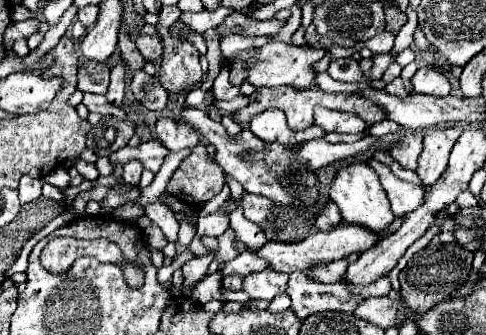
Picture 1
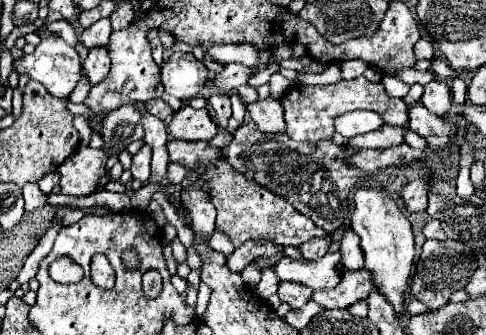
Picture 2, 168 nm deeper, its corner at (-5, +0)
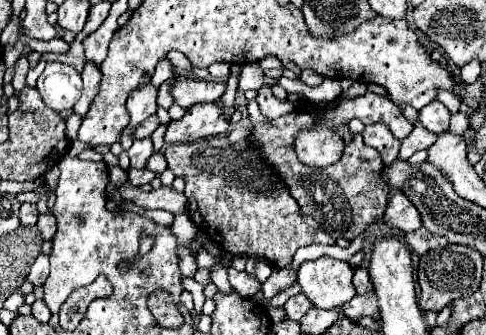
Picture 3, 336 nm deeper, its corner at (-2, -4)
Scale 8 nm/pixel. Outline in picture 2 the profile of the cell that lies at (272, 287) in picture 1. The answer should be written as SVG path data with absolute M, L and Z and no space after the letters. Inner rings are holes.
M279 282L279 290L277 296L287 302L291 308L301 308L309 298L311 298L313 290L309 286L297 284L297 282Z

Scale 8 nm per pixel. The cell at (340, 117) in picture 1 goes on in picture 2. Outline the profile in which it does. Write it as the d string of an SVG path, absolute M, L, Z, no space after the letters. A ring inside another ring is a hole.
M353 110L335 118L335 130L345 138L365 134L383 126L383 120L377 112L371 110Z

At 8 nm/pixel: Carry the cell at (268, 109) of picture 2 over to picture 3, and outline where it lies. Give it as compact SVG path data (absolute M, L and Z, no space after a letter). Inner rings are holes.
M262 86L262 88L258 90L256 102L260 104L260 110L262 110L262 114L264 114L268 120L276 120L276 118L288 114L288 112L294 108L292 102L288 102L288 100L278 100L278 98L272 94L272 88L270 88L270 86Z

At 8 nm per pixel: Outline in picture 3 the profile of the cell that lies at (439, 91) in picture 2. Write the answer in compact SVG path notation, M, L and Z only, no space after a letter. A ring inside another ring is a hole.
M434 102L432 106L426 106L420 110L420 122L430 132L444 132L450 124L450 112L442 102Z

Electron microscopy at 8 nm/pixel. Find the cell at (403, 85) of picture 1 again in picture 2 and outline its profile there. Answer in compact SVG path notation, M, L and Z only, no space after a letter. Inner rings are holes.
M423 102L407 104L407 114L409 114L409 128L415 130L419 136L423 136L431 148L445 148L449 138L455 134L455 126L431 114L423 106Z

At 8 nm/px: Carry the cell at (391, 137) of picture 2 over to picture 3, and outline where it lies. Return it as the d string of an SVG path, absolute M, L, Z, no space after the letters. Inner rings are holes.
M418 122L414 126L414 130L410 132L410 136L402 140L402 148L400 148L398 159L408 160L414 152L426 150L428 146L432 146L436 142L436 138L438 138L436 134L424 130L424 126L420 126L420 122Z

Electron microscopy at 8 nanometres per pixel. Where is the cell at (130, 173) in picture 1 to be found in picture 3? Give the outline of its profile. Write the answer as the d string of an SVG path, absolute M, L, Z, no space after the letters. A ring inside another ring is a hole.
M150 138L134 140L132 148L128 150L132 168L144 168L146 162L148 162L148 158L150 158L150 154L152 154L152 140L150 140Z

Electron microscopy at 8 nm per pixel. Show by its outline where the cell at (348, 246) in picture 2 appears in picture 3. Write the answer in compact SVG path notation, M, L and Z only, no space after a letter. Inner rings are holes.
M364 266L354 270L354 286L356 286L356 294L366 294L366 292L374 290L370 276L368 276L368 270Z

